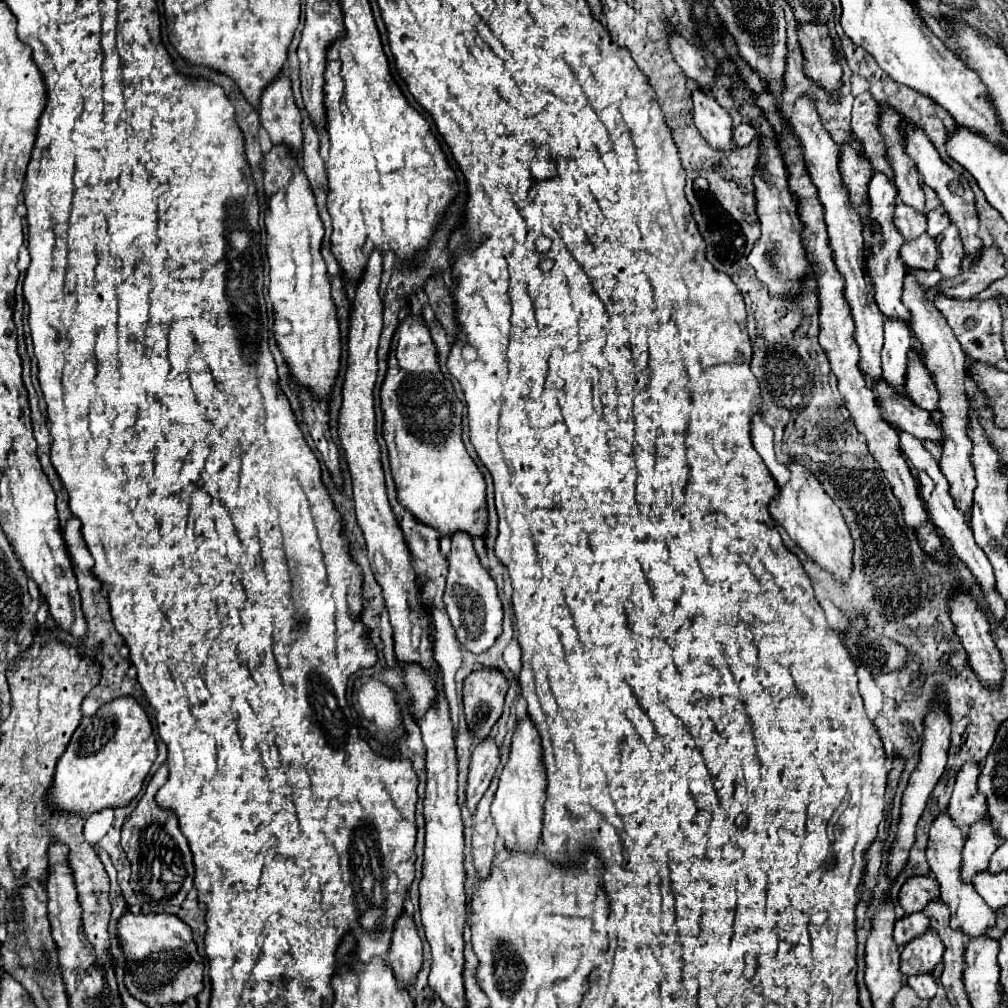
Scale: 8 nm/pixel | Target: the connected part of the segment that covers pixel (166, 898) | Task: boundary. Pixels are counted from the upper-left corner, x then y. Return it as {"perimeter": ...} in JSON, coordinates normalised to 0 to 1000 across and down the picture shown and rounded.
{"perimeter":[[[161,758],[159,764],[151,770],[149,778],[145,780],[145,786],[139,792],[135,804],[121,819],[121,841],[131,861],[129,879],[135,891],[141,897],[147,897],[151,901],[179,899],[185,893],[187,885],[190,883],[190,871],[192,871],[190,845],[188,845],[187,833],[179,825],[175,808],[161,804],[153,794],[155,786],[165,778],[165,774],[167,774],[167,760]]]}

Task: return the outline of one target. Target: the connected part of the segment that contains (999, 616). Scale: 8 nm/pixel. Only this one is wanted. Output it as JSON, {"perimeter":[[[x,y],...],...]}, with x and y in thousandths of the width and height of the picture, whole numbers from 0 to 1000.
{"perimeter":[[[891,427],[891,435],[893,435],[893,446],[895,446],[895,450],[899,452],[901,460],[905,462],[905,466],[907,466],[907,470],[909,470],[909,474],[911,474],[913,490],[915,490],[915,494],[917,494],[917,498],[919,498],[919,504],[921,504],[921,508],[923,508],[923,512],[925,512],[925,518],[929,520],[929,524],[933,526],[933,530],[935,530],[938,536],[942,536],[942,542],[944,542],[944,546],[946,546],[946,552],[952,554],[952,556],[960,562],[960,565],[966,569],[970,581],[974,583],[974,587],[976,587],[976,591],[978,591],[978,599],[980,599],[980,605],[984,607],[986,615],[988,615],[990,619],[996,617],[996,613],[998,613],[998,597],[996,597],[994,591],[988,587],[988,575],[986,575],[984,562],[982,562],[978,550],[976,550],[976,548],[972,546],[972,542],[968,540],[966,530],[964,530],[962,520],[958,518],[956,510],[946,502],[946,496],[944,496],[944,492],[942,492],[942,488],[940,488],[940,478],[938,478],[937,470],[933,468],[931,458],[929,458],[929,456],[925,454],[925,450],[915,442],[915,437],[911,437],[911,435],[907,435],[905,431],[899,431],[899,429],[895,429],[895,427]]]}

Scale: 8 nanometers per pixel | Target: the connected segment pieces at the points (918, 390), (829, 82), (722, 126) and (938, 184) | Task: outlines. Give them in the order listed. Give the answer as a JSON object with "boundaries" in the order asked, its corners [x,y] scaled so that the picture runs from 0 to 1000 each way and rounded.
{"boundaries":[[[[907,347],[901,351],[901,369],[899,369],[899,385],[901,385],[901,395],[913,403],[915,407],[927,409],[931,407],[931,385],[919,367],[919,363],[911,357]]],[[[792,22],[792,46],[798,58],[798,73],[823,95],[835,85],[835,65],[829,63],[827,40],[817,24]]],[[[688,89],[688,123],[698,135],[698,139],[712,151],[726,151],[726,117],[724,113],[708,99],[706,93]]],[[[895,121],[895,125],[897,125],[895,129],[897,129],[897,133],[899,133],[899,151],[901,151],[901,155],[907,159],[909,169],[911,169],[911,173],[915,175],[915,181],[917,181],[919,185],[923,185],[923,187],[931,192],[931,196],[935,198],[935,204],[937,204],[937,208],[938,208],[942,220],[944,220],[944,222],[950,226],[950,230],[952,230],[952,238],[954,238],[954,242],[956,242],[956,250],[958,250],[960,254],[968,254],[968,252],[972,250],[972,246],[974,246],[974,238],[968,234],[968,230],[970,230],[970,212],[968,212],[968,202],[966,202],[966,192],[964,192],[964,188],[958,185],[958,179],[952,179],[950,173],[948,173],[942,165],[938,165],[938,161],[935,161],[935,157],[931,155],[929,147],[925,145],[925,141],[921,139],[921,135],[919,135],[915,129],[901,127],[897,121]]]]}

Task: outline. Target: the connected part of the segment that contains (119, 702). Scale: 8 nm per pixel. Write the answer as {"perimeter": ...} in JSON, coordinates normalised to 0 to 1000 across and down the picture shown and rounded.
{"perimeter":[[[121,690],[97,702],[99,708],[81,712],[71,734],[58,754],[52,798],[71,808],[89,810],[103,802],[119,802],[139,786],[155,754],[155,734],[143,702],[131,690]]]}

